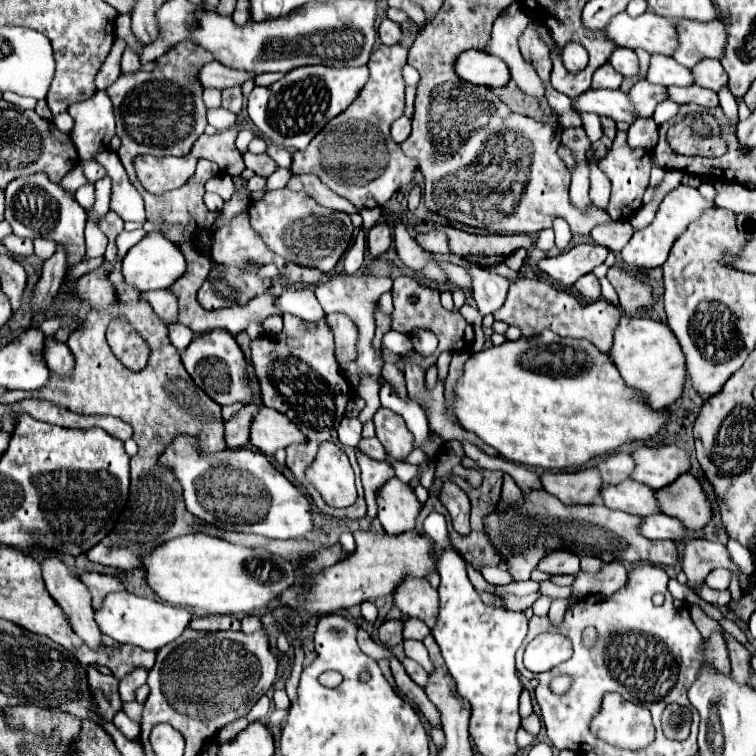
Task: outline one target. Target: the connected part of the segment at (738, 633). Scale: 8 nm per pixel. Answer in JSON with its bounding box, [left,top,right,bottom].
[719,617,748,645]

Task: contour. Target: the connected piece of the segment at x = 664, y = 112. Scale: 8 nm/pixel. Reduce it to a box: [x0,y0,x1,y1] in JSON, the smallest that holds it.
[653,100,681,124]

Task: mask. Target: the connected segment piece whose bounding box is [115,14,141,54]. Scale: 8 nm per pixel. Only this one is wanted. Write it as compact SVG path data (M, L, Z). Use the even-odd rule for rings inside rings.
M119 14L115 26L117 26L117 28L115 28L115 34L117 34L119 38L125 38L125 40L127 40L127 46L129 46L131 50L135 50L137 54L141 54L141 50L137 50L137 40L135 40L135 36L133 36L133 32L131 32L131 16L129 16L129 14Z

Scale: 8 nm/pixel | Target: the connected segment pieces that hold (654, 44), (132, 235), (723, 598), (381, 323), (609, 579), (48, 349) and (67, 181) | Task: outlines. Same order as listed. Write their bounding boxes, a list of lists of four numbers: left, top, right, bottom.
[[605,10,677,56],[116,229,145,261],[699,586,731,608],[373,304,391,350],[573,562,627,598],[45,336,73,374],[61,166,89,194]]

